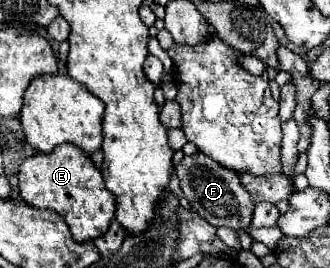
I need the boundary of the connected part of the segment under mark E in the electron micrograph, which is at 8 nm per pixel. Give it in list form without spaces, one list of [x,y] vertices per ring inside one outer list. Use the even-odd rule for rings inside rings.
[[[63,143],[53,153],[37,153],[27,157],[19,169],[19,191],[23,201],[33,209],[53,209],[71,229],[75,241],[95,241],[105,235],[115,217],[115,197],[105,189],[101,171],[93,165],[89,155],[71,143]]]

